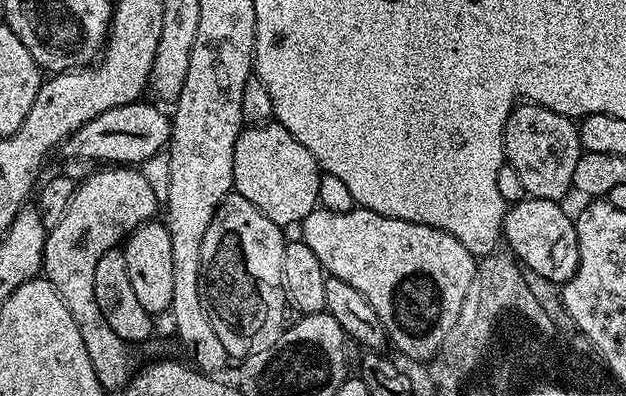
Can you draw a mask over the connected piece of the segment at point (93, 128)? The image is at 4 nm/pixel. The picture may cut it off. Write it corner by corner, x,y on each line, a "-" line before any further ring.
146,100
110,108
88,121
60,145
68,158
100,160
102,164
138,166
163,151
171,138
171,117

